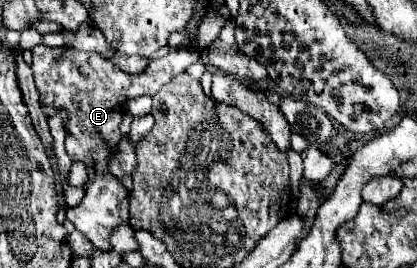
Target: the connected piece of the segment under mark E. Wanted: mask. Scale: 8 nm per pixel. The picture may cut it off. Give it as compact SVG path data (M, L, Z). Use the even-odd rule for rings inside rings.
M38 44L32 48L34 54L34 62L32 62L32 72L34 72L34 82L36 88L40 92L40 104L42 108L48 108L52 112L56 112L58 108L64 108L68 112L68 118L64 122L66 128L66 154L72 158L72 162L82 162L86 166L88 172L88 182L84 184L84 198L78 206L68 208L66 210L66 220L70 220L78 232L82 232L82 236L86 236L96 250L110 250L110 236L112 230L120 224L128 224L128 204L130 204L130 192L120 184L120 180L108 170L108 160L112 158L112 154L116 152L116 146L122 138L120 134L120 122L126 110L126 102L138 96L154 96L166 82L170 82L174 76L186 72L186 68L196 62L200 58L200 50L198 46L194 46L192 50L188 48L174 48L168 56L152 60L148 64L148 68L140 74L140 76L130 76L126 72L122 72L116 64L112 64L108 58L102 58L100 54L94 52L80 52L74 48L62 48L60 56L50 54L50 48L44 44Z

